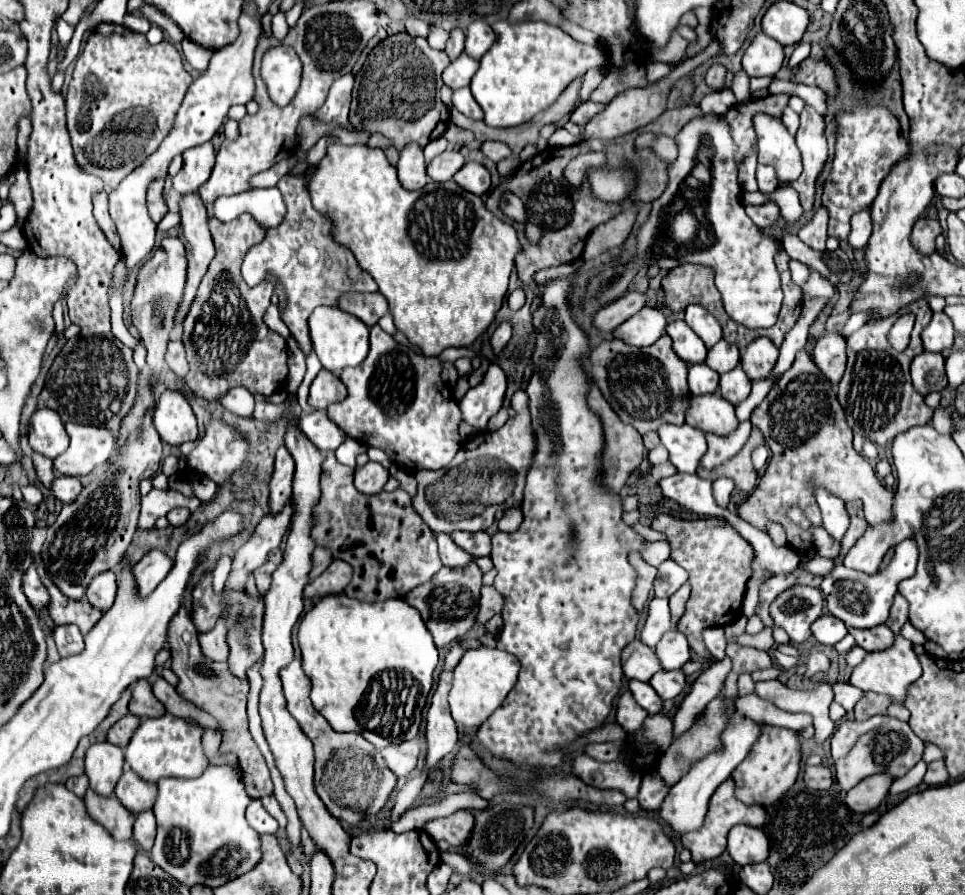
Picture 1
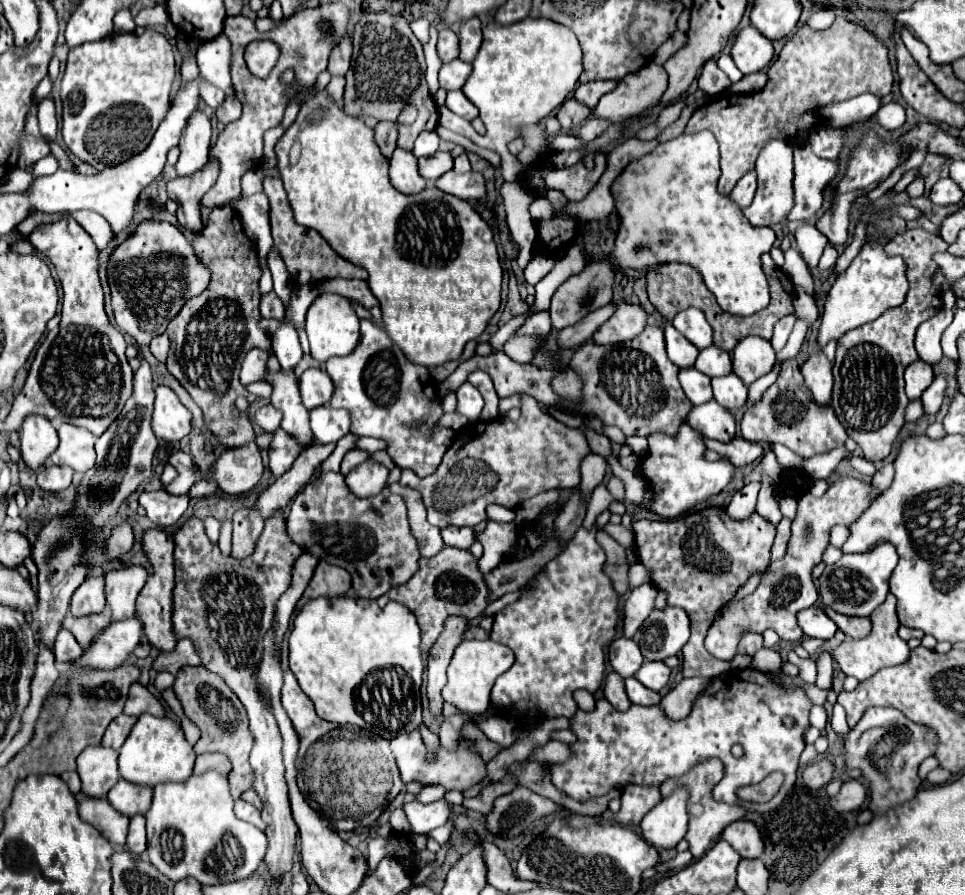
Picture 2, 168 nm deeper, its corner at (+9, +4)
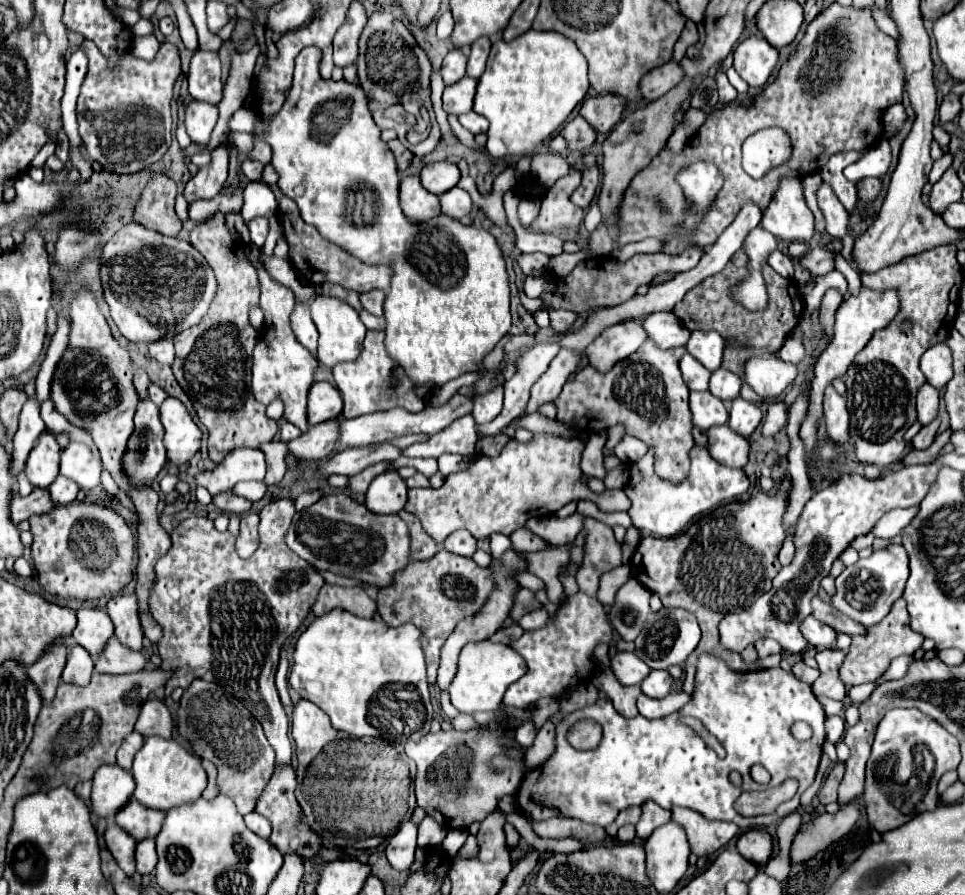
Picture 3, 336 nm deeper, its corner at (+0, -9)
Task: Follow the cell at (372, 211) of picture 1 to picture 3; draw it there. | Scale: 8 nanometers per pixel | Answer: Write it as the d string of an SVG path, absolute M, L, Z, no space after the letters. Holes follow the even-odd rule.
M305 47L295 61L295 77L293 77L293 85L287 93L285 105L275 113L275 117L269 117L267 121L257 121L253 135L255 133L265 133L265 141L271 145L273 149L273 159L271 165L275 167L275 171L279 173L279 181L277 187L281 189L281 193L285 197L291 197L299 211L301 217L309 223L315 225L319 229L319 233L323 237L327 237L329 241L333 241L335 245L341 245L345 251L349 251L351 255L355 255L357 259L361 259L363 263L369 265L391 265L395 275L391 279L391 289L387 293L385 299L385 349L389 353L389 357L393 357L393 361L397 361L407 377L415 383L415 385L425 385L425 383L433 383L437 387L441 387L443 383L461 377L463 373L471 373L477 371L481 367L483 357L499 343L501 337L505 337L511 329L511 313L509 313L509 281L507 281L507 269L505 269L505 261L501 255L501 249L495 243L495 237L479 227L471 227L471 225L463 225L457 219L451 219L447 215L439 215L429 223L423 225L413 225L409 223L409 219L403 215L401 207L399 207L399 173L397 173L397 165L395 165L395 157L393 153L387 149L387 143L381 139L381 129L375 125L369 109L367 109L367 97L365 91L359 87L357 81L349 83L345 79L341 81L333 81L333 79L323 79L319 75L319 61L321 61L321 51L317 47Z

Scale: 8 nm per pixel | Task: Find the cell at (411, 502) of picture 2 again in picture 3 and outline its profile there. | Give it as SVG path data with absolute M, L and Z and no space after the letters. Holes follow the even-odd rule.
M399 511L399 517L407 521L409 525L409 537L411 537L411 559L415 561L425 561L429 557L433 557L439 551L439 545L435 545L431 541L431 537L425 533L425 529L421 527L421 523L417 521L415 515L407 513L407 511Z

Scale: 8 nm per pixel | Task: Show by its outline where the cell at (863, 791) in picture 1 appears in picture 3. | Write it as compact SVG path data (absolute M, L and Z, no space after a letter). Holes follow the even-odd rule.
M849 803L849 805L843 805L835 815L823 813L811 819L809 823L801 825L791 843L791 851L789 851L791 865L809 861L821 849L829 847L833 841L839 841L843 835L851 831L857 817L859 817L857 805Z

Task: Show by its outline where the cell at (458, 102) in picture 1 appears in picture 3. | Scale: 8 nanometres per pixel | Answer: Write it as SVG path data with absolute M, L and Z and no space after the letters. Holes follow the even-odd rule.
M475 111L461 115L461 117L459 117L459 123L461 123L467 131L471 131L473 135L477 135L477 133L487 133L487 129L489 129L489 121L487 121L485 117L477 115Z

